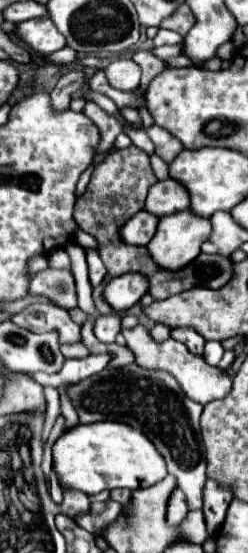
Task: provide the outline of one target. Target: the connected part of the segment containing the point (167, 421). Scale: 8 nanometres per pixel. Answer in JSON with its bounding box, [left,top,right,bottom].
[67,362,207,510]

